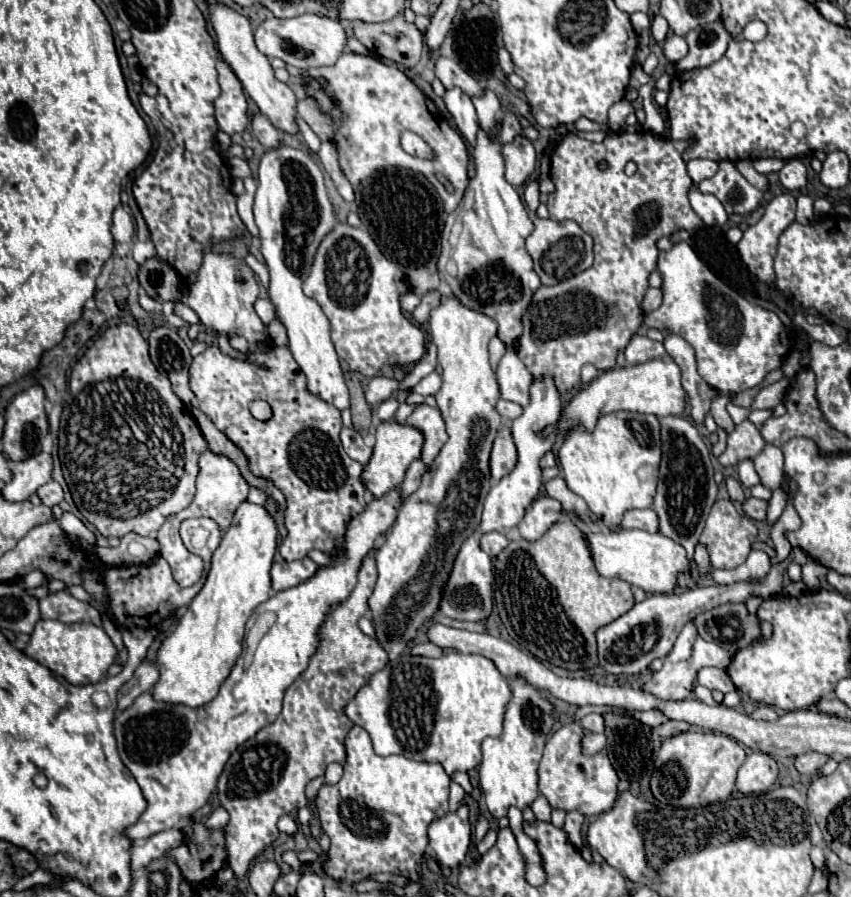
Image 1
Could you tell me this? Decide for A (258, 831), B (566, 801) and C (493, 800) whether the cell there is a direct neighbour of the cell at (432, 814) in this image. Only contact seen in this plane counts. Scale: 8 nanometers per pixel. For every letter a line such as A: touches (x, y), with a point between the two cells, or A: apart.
A: touches (344, 744)
B: apart
C: apart

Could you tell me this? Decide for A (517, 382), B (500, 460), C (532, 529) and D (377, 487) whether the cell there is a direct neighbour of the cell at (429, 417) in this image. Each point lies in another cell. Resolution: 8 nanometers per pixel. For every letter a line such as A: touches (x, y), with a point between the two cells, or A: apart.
A: apart
B: apart
C: apart
D: touches (419, 432)

